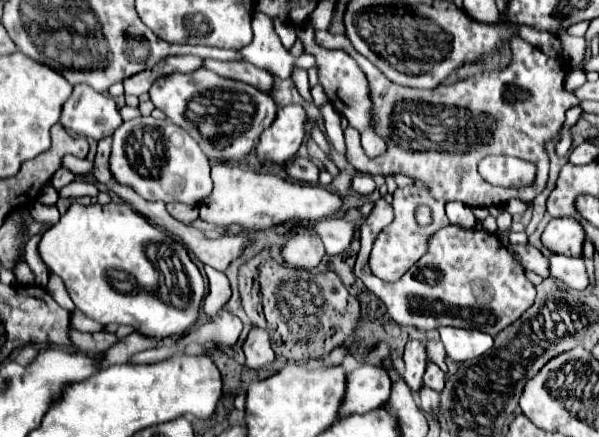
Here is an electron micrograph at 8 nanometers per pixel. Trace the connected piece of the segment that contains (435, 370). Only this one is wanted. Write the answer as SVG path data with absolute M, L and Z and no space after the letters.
M428 362L428 368L424 372L424 384L430 386L432 390L436 390L436 392L440 392L444 388L444 372L438 364Z

